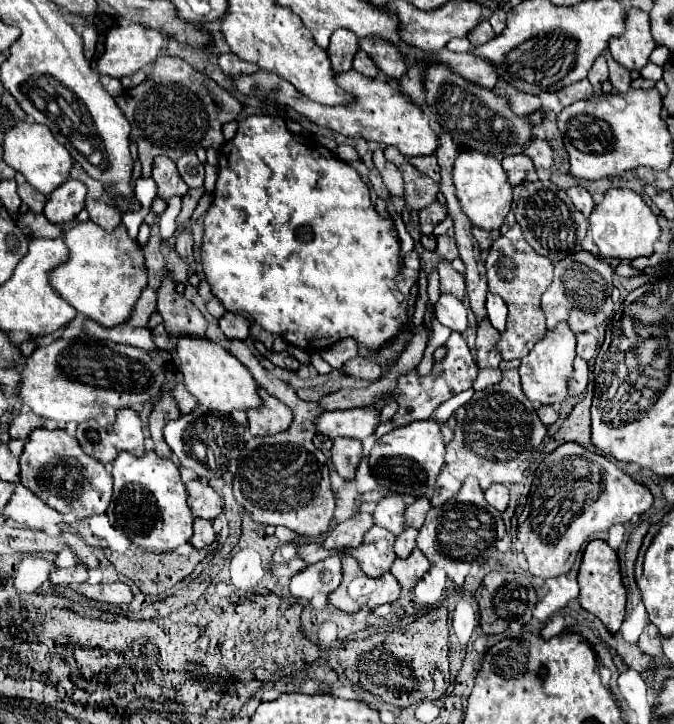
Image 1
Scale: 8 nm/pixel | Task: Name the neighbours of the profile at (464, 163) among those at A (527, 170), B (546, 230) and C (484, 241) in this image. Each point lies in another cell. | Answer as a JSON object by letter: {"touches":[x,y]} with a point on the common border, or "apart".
{"A":{"touches":[506,175]},"B":{"touches":[512,199]},"C":{"touches":[484,229]}}

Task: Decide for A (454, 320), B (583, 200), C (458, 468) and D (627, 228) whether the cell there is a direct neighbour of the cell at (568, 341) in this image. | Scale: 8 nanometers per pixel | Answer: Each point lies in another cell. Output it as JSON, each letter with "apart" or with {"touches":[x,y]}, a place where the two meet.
{"A":"apart","B":"apart","C":{"touches":[520,385]},"D":"apart"}

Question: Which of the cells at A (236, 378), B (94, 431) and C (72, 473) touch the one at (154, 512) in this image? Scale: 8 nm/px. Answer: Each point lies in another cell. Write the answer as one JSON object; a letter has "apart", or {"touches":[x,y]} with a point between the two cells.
{"A":"apart","B":{"touches":[129,452]},"C":{"touches":[111,491]}}

